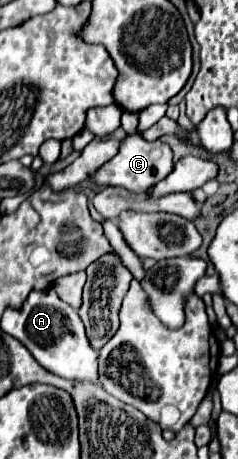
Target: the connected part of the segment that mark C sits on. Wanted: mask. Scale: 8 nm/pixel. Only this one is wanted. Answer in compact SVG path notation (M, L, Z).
M132 133L120 141L120 151L110 161L106 161L100 169L90 173L88 179L98 187L124 187L132 193L144 193L152 185L162 181L172 171L172 167L174 161L172 161L170 145L160 145L154 149L154 143L146 141L140 133Z

